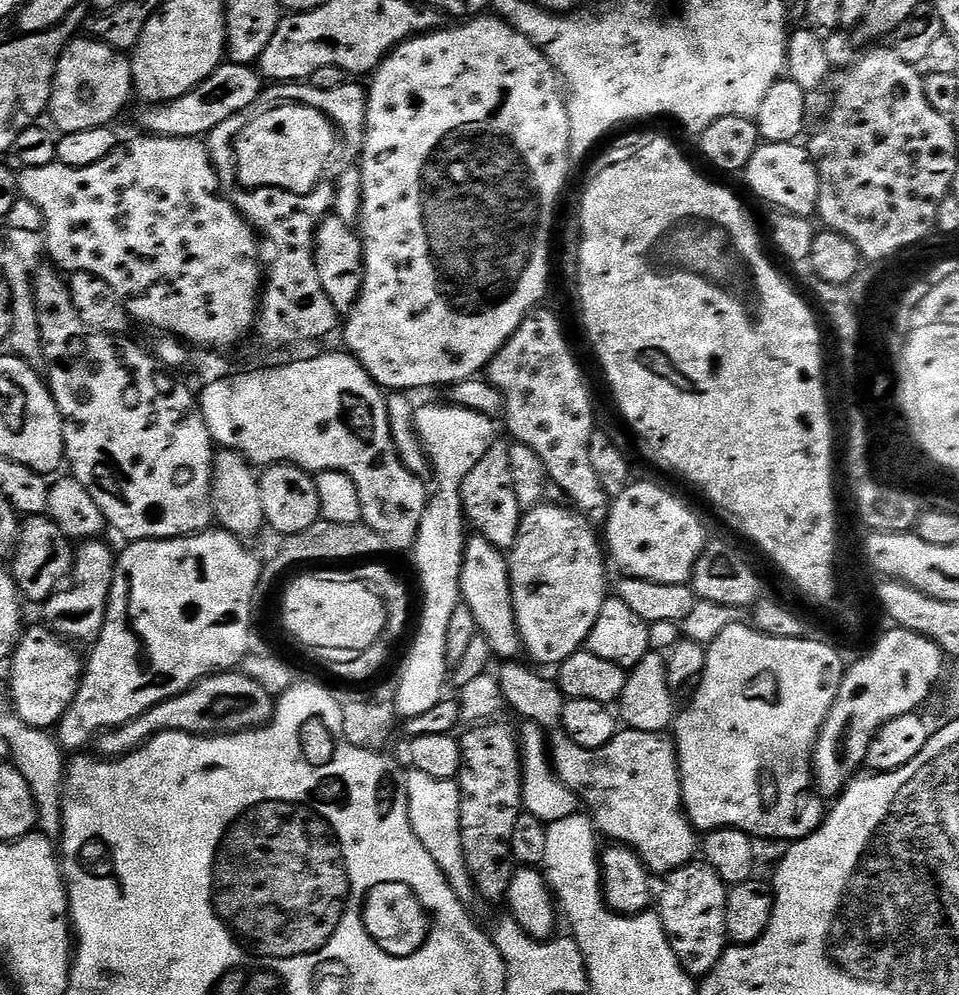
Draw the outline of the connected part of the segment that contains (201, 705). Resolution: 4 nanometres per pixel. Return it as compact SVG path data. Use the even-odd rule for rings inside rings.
M243 670L217 672L205 680L199 680L193 688L146 710L138 718L126 722L120 728L110 728L99 733L94 748L104 758L125 756L145 744L159 732L194 732L197 734L227 734L229 732L251 732L272 718L274 696Z

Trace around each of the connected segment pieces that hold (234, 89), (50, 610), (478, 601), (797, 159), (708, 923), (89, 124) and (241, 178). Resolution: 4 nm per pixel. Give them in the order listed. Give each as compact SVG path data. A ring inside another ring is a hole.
M221 63L190 94L171 100L169 104L141 107L140 124L145 133L166 138L204 138L213 132L226 118L247 113L247 108L260 96L262 76L255 67L246 64Z
M100 538L86 540L75 549L76 560L72 563L70 577L72 589L69 592L64 592L65 590L53 592L51 598L45 600L42 605L43 623L57 636L69 642L75 642L77 645L95 644L97 638L102 634L102 626L106 622L108 599L116 573L117 553L112 552L111 546L103 544L104 542Z
M475 534L469 535L466 540L464 561L460 567L460 595L462 603L470 606L474 613L474 622L482 633L483 640L490 642L493 657L519 657L516 655L521 655L522 645L512 601L509 557L501 549Z
M761 142L754 150L754 158L750 158L750 162L744 167L742 179L748 183L749 190L758 199L773 204L771 206L773 209L809 218L817 215L820 179L812 155L808 153L803 143Z
M693 862L667 873L664 889L659 889L658 915L666 934L670 938L670 946L678 958L678 962L693 978L703 978L722 958L725 948L729 947L728 931L726 930L726 902L728 901L729 885L718 878L715 870L707 862Z
M75 38L65 46L64 52L56 66L56 76L53 78L52 99L47 111L52 116L51 123L61 133L77 132L78 130L94 130L106 128L113 123L112 119L128 104L128 99L133 99L132 66L129 57L123 52L105 44L103 40L95 38Z
M291 102L251 118L236 139L237 183L253 188L278 188L305 196L325 179L325 172L338 150L338 130L324 112Z

